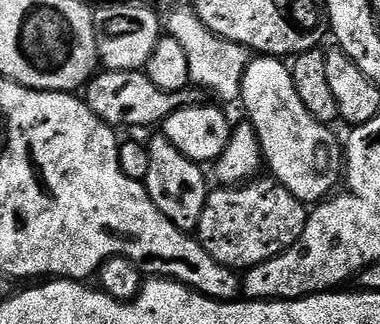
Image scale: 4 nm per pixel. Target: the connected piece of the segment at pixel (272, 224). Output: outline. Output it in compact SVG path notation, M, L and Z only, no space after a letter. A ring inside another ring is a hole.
M270 175L252 179L238 187L215 187L208 192L197 240L203 249L225 267L246 271L284 253L305 231L309 209Z

